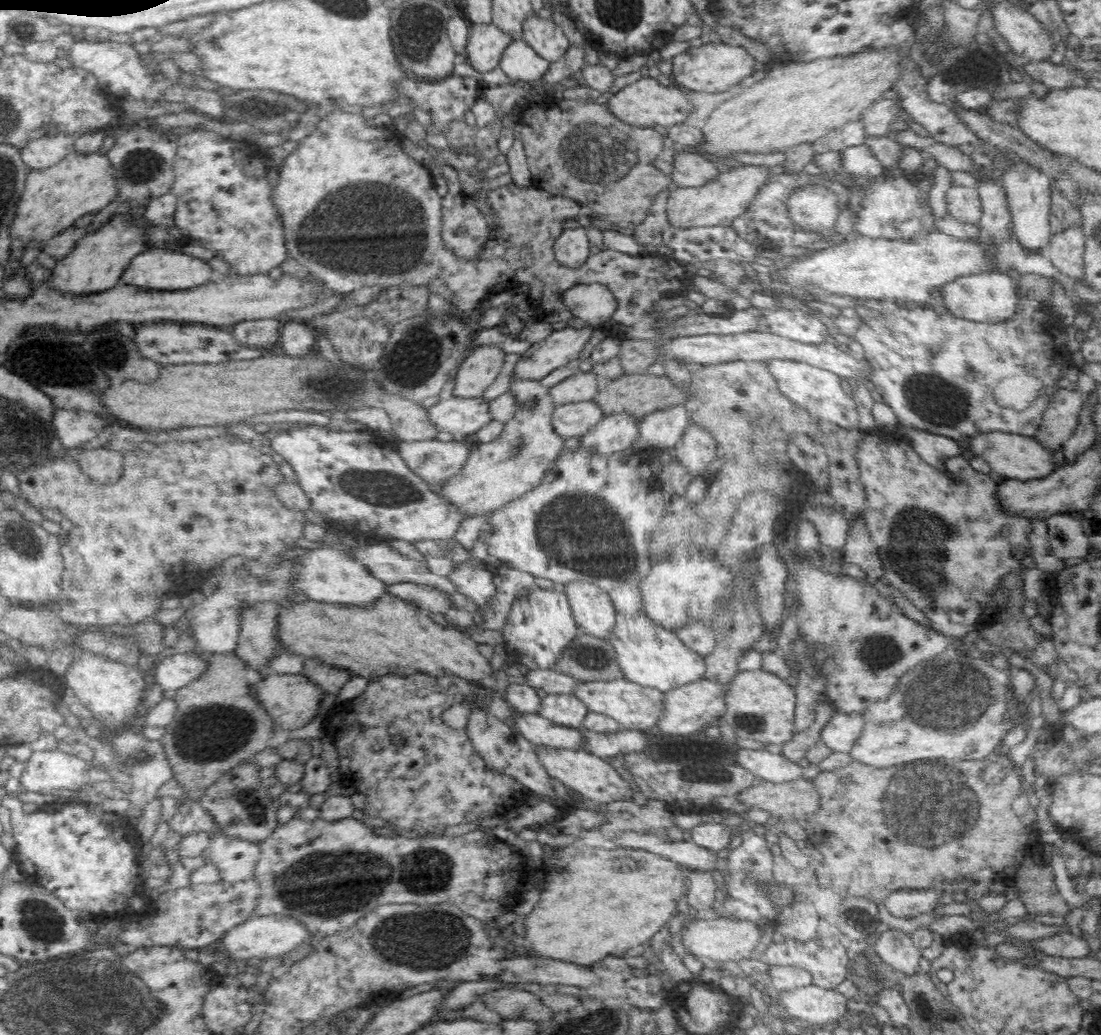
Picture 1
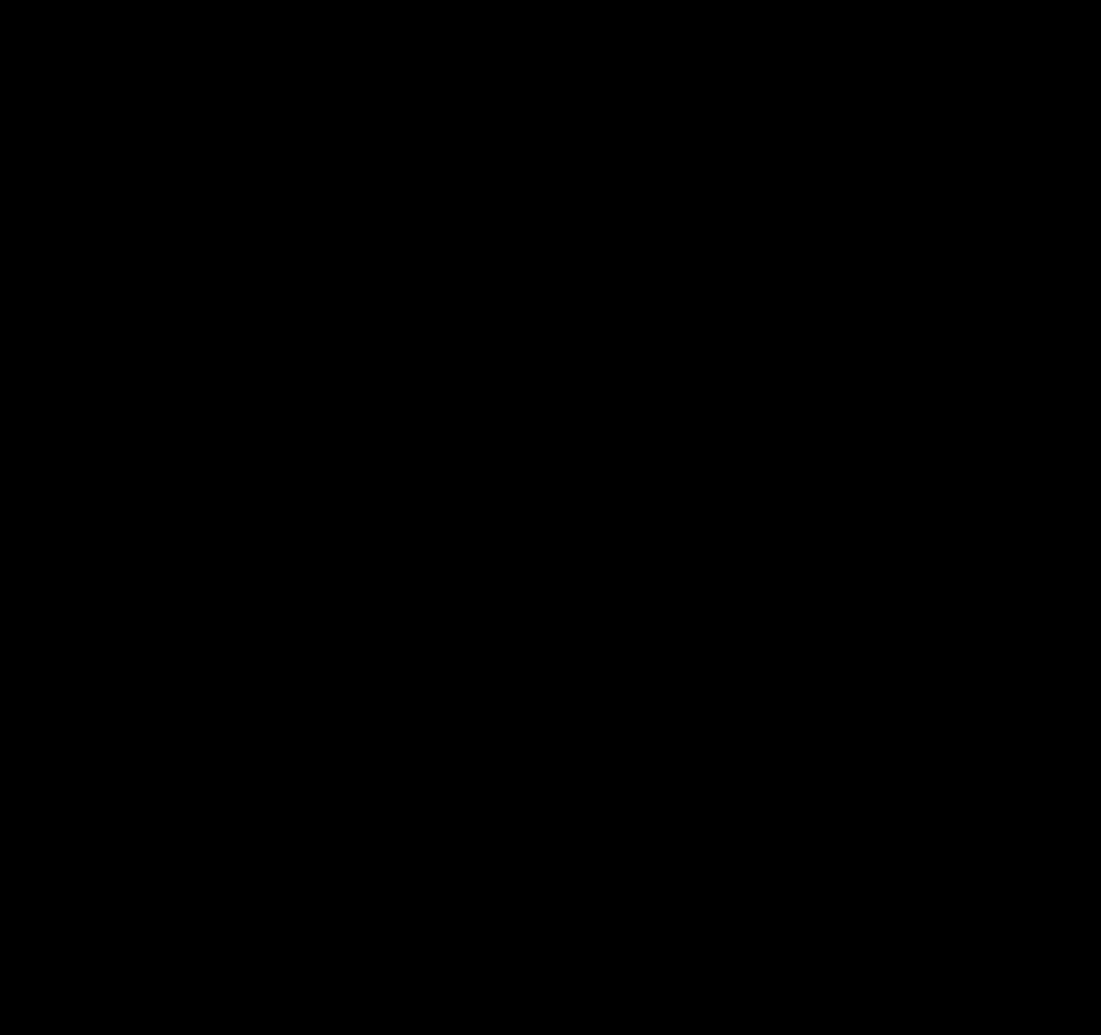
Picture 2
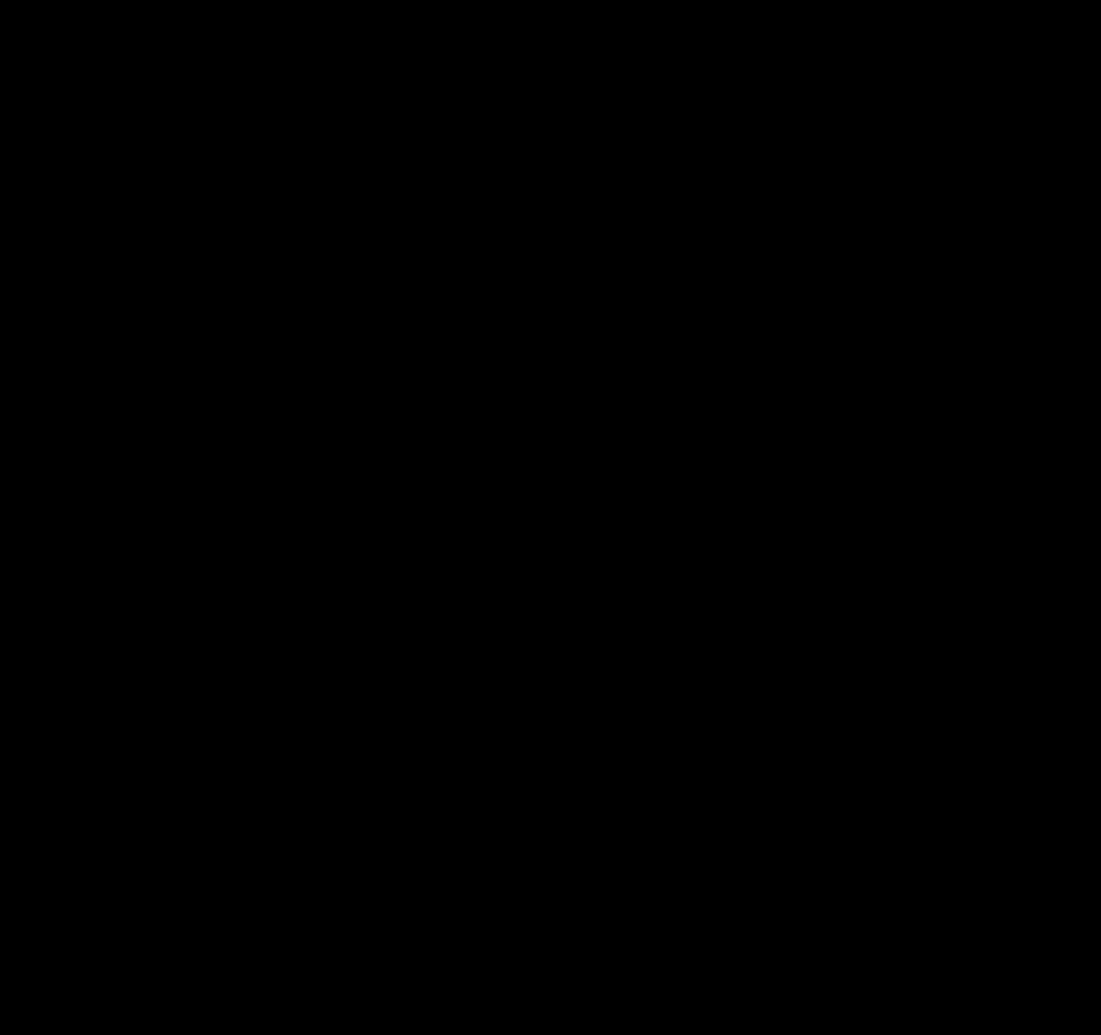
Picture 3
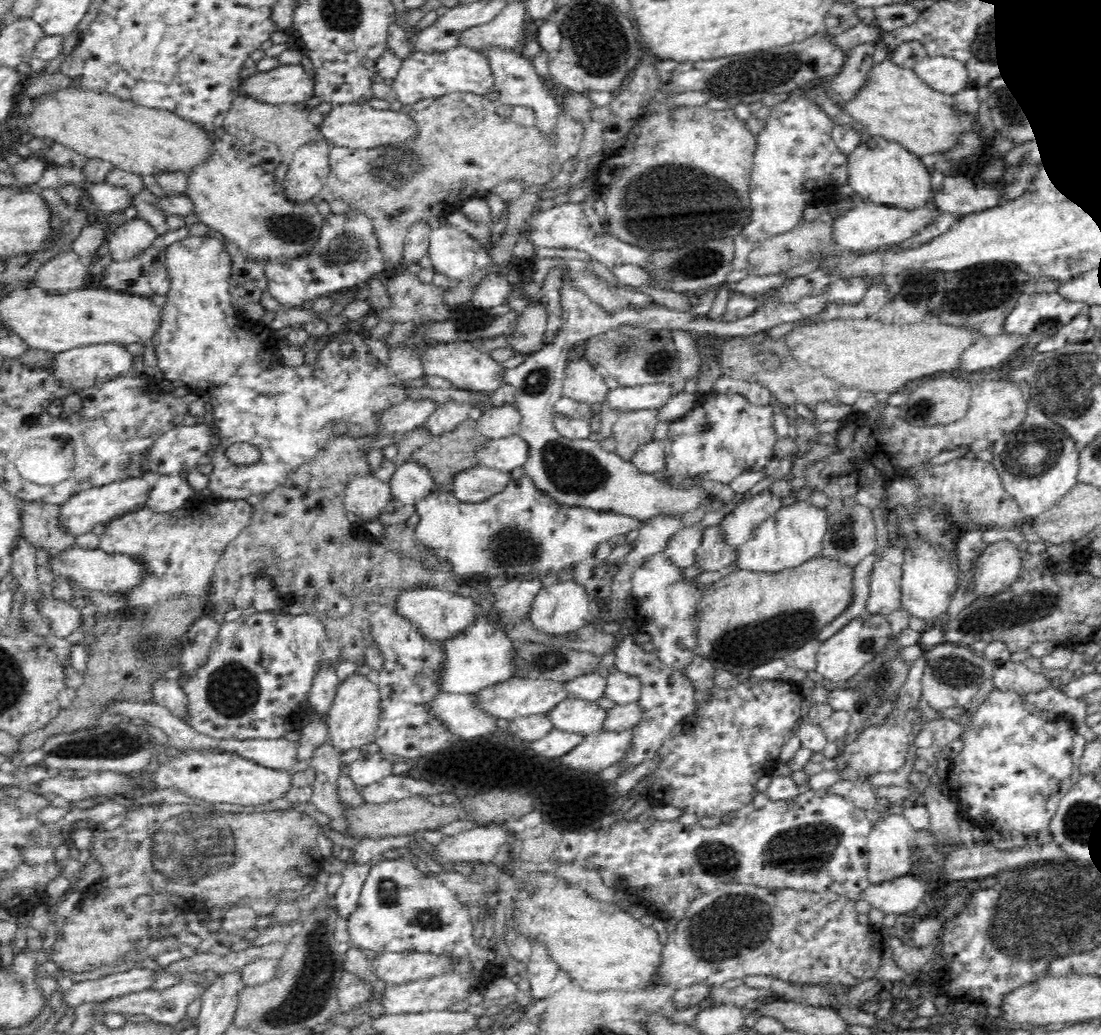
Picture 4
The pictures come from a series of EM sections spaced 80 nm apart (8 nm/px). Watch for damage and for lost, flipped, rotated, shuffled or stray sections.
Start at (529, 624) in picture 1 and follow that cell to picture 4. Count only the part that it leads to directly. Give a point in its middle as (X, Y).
(559, 608)

